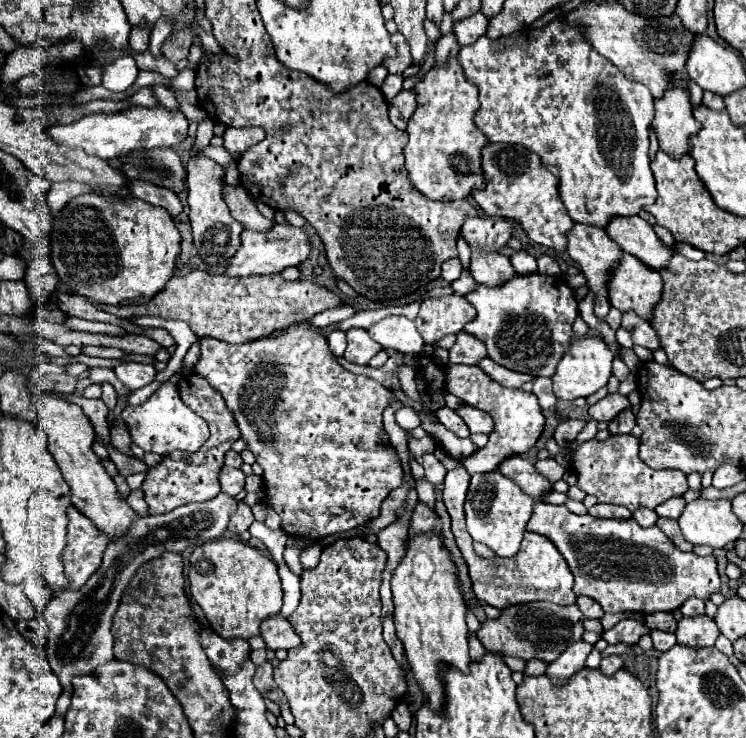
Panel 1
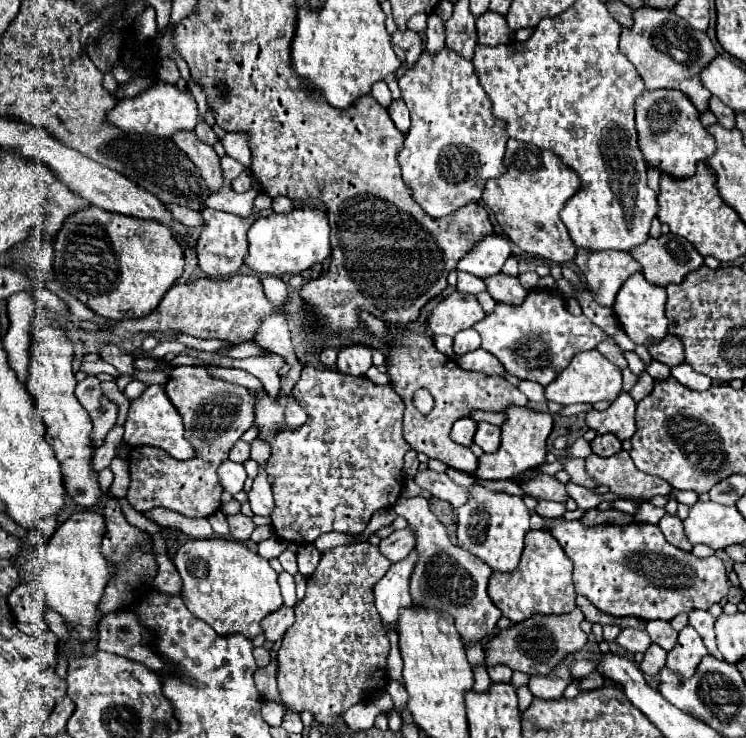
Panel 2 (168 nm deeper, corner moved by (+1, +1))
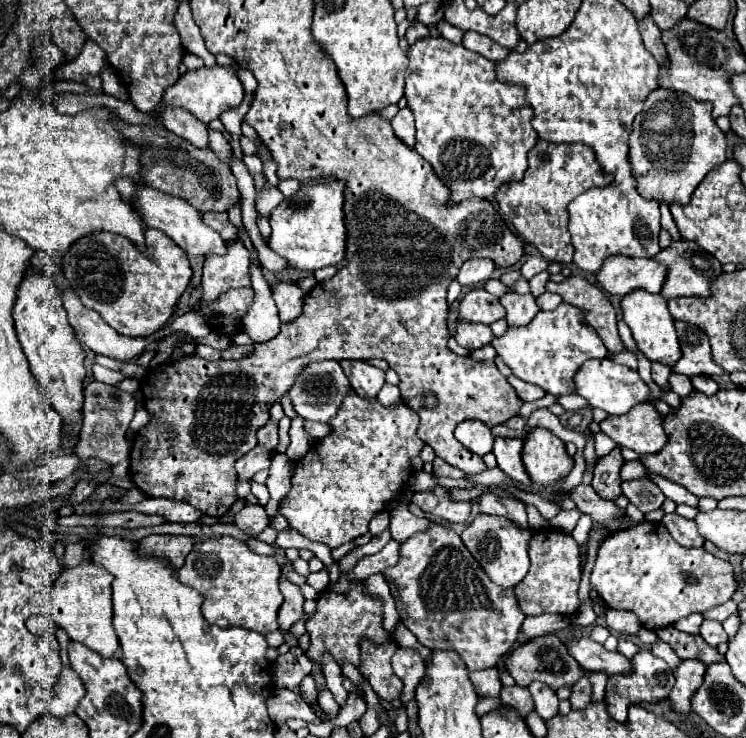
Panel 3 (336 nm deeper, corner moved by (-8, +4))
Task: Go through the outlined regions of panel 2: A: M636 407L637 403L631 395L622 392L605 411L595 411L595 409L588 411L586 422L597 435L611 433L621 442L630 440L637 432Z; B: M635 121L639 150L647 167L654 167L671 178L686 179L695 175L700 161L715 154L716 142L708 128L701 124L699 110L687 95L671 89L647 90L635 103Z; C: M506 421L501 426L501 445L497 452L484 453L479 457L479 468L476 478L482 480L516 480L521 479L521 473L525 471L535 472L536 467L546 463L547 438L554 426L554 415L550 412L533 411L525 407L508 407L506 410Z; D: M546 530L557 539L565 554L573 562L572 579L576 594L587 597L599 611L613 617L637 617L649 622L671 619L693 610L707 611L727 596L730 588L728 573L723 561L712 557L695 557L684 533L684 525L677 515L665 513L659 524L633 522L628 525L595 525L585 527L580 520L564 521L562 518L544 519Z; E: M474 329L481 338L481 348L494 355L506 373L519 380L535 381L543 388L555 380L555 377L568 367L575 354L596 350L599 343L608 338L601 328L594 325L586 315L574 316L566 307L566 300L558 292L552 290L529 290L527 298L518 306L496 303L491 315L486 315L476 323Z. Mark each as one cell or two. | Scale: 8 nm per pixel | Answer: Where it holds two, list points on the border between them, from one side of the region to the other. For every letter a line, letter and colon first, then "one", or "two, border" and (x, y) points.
A: one
B: one
C: one
D: two, border (658, 524), (658, 529), (666, 540), (689, 552)
E: one

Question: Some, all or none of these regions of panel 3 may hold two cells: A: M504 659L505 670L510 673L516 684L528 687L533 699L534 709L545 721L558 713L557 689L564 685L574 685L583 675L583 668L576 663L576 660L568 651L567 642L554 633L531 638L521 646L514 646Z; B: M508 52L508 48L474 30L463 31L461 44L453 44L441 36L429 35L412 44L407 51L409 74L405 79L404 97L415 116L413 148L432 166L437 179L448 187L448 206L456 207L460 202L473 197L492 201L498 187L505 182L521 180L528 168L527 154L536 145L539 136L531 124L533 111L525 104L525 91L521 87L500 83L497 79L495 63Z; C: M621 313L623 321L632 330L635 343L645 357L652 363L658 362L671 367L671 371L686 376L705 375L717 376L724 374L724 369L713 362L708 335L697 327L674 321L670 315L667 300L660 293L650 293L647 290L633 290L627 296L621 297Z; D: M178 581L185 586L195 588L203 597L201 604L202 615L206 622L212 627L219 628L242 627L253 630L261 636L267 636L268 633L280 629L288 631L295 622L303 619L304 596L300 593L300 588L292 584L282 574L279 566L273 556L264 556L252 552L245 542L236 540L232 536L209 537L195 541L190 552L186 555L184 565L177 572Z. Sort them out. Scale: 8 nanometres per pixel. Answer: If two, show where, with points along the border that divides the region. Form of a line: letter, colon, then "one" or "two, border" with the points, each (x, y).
A: two, border (528, 686), (533, 680), (538, 680), (556, 689)
B: two, border (461, 44), (487, 57), (494, 63)
C: two, border (675, 321), (674, 327), (678, 336), (680, 356), (670, 366)
D: two, border (282, 574), (279, 582), (279, 591), (283, 600), (276, 616), (279, 628)

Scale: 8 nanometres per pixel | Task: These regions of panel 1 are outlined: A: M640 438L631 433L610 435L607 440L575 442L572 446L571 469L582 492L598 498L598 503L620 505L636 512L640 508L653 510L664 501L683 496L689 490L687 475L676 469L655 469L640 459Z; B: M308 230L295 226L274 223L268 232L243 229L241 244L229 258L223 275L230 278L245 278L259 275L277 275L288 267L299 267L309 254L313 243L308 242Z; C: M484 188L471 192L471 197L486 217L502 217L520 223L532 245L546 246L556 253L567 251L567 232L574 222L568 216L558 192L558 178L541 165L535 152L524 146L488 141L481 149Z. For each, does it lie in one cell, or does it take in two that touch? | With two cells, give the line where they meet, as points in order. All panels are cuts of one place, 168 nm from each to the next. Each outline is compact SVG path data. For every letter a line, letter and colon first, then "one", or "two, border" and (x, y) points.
A: one
B: one
C: one

